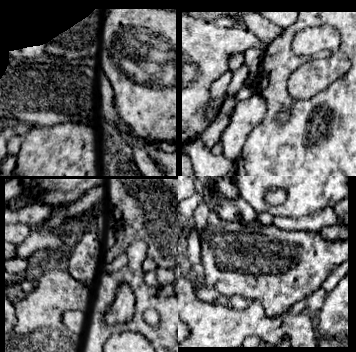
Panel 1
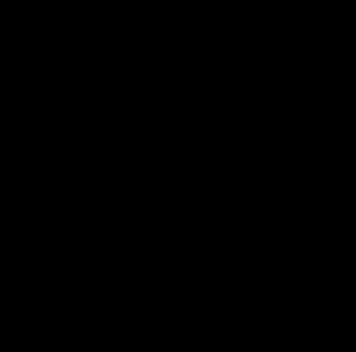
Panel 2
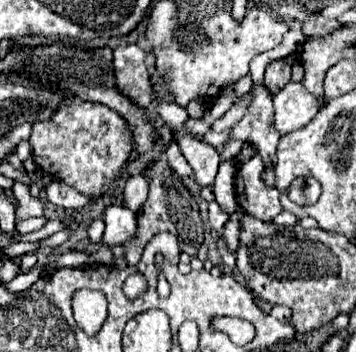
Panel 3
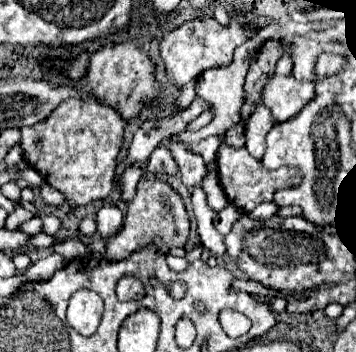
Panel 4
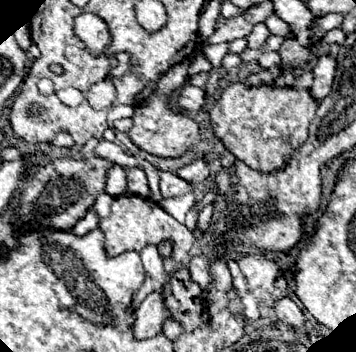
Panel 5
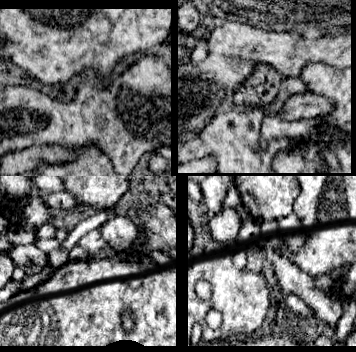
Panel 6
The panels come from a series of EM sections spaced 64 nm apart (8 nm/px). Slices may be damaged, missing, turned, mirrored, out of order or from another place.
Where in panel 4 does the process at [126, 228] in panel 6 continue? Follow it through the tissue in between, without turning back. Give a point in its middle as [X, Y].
[110, 219]

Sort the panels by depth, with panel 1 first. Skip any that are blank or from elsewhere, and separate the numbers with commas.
1, 3, 4, 5, 6

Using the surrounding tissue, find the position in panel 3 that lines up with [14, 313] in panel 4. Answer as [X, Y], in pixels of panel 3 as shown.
[20, 313]

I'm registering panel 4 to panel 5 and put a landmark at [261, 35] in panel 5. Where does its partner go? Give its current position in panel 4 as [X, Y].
[18, 220]

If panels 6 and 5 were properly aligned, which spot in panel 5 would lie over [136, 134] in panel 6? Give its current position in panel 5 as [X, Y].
[247, 198]

